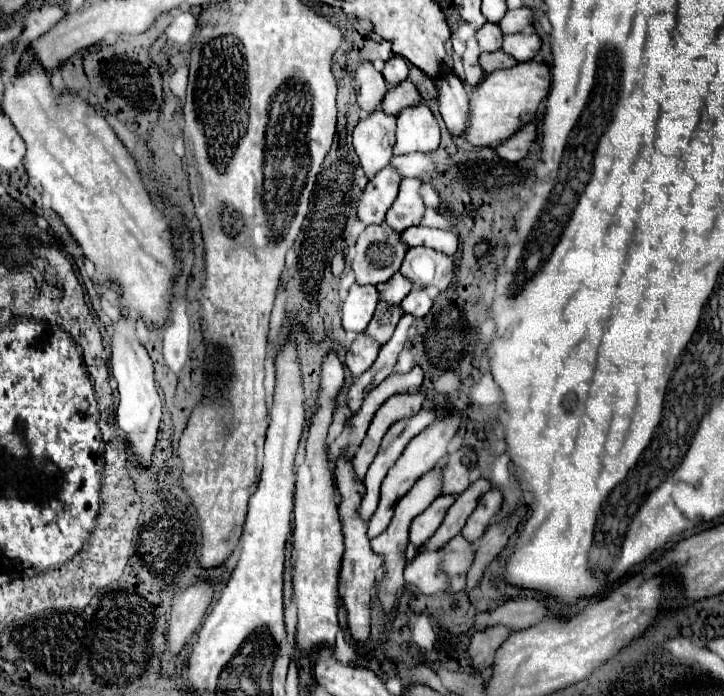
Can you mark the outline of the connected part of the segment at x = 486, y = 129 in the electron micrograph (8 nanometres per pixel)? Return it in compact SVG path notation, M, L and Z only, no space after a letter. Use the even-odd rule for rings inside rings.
M537 60L519 62L513 68L497 70L485 74L483 80L475 86L467 126L461 138L473 146L497 146L499 140L509 138L517 132L525 122L529 122L539 102L549 94L549 68L539 64Z

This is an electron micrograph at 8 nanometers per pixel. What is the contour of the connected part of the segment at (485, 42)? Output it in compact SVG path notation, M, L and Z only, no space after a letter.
M487 22L477 32L477 42L479 42L479 48L483 52L495 52L495 50L499 50L501 48L501 38L503 38L503 34L501 34L501 30L499 30L497 24L489 24Z

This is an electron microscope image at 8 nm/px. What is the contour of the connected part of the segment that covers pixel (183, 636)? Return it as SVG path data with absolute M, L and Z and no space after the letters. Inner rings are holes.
M195 584L187 588L173 604L169 630L167 630L167 650L177 656L187 644L191 634L199 628L213 598L213 588L209 584Z

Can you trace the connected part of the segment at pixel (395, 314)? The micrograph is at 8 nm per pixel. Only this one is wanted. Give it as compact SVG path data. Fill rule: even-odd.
M379 302L377 310L375 310L375 316L373 316L373 320L369 322L369 326L365 330L367 336L375 338L383 346L395 332L395 326L397 326L397 322L401 318L399 312L401 312L399 306L391 306L391 304Z

